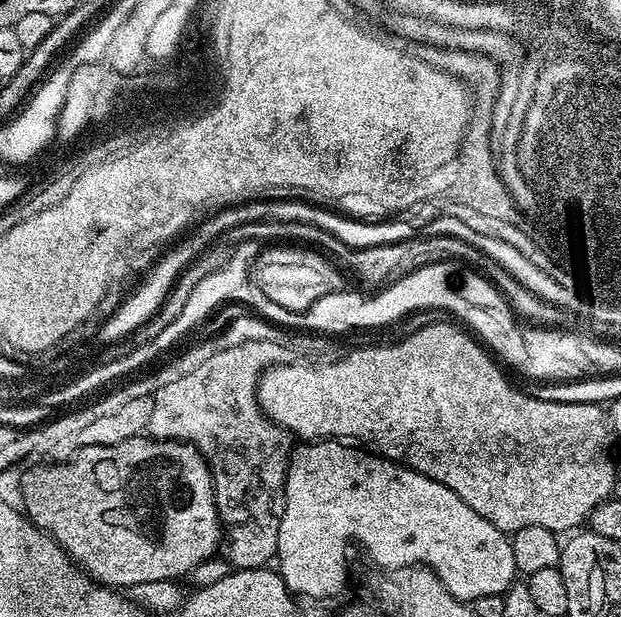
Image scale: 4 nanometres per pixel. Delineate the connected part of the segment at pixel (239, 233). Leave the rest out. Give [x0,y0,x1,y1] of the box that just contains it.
[96,222,407,363]

